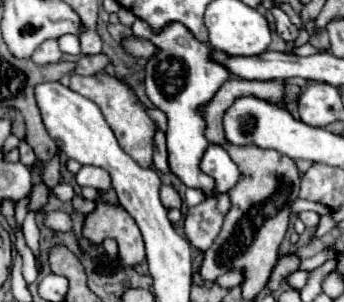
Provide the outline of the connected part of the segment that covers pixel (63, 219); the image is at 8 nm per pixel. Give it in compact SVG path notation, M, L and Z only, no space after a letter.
M46 212L44 214L44 224L48 228L54 228L58 232L70 232L72 230L72 218L66 212Z

